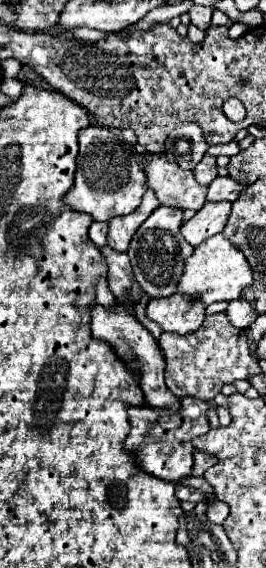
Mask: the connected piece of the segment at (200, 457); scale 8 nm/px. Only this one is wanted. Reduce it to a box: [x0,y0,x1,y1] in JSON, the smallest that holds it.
[193,451,217,477]

